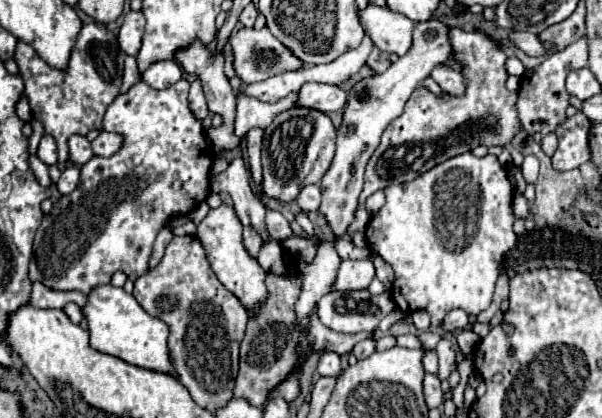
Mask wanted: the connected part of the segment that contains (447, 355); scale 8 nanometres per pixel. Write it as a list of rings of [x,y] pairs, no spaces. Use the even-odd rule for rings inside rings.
[[[442,338],[442,342],[436,346],[436,354],[438,354],[438,364],[440,364],[438,378],[446,380],[450,372],[456,370],[456,346],[448,338]]]

